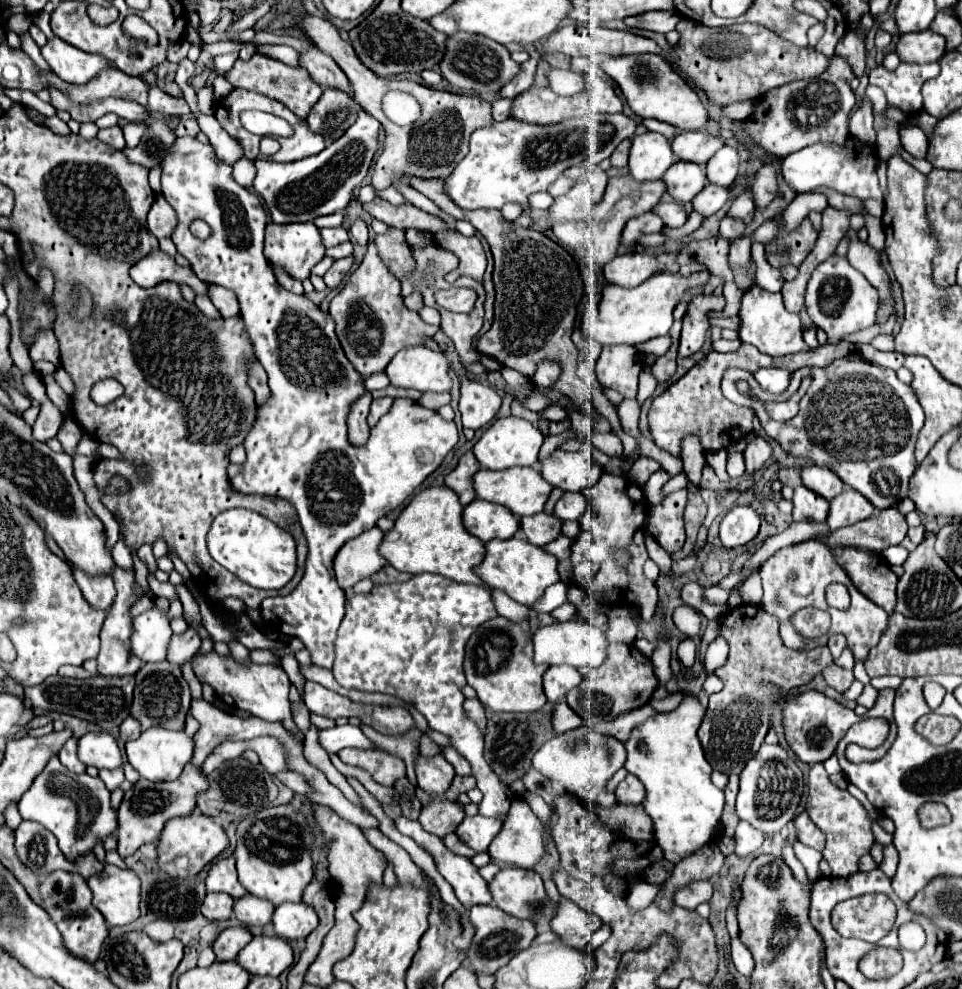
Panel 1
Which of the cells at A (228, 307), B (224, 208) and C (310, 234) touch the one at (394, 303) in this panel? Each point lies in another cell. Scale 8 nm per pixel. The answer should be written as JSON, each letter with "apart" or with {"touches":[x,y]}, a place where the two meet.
{"A":"apart","B":{"touches":[342,347]},"C":"apart"}

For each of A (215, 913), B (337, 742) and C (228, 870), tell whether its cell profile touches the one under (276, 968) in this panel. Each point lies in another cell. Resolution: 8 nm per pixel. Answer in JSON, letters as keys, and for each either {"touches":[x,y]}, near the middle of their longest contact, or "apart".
{"A":"apart","B":"apart","C":"apart"}

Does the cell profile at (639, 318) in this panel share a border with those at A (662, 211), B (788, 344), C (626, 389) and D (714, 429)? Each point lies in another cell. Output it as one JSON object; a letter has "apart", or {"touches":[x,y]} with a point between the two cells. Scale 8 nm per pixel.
{"A":"apart","B":"apart","C":{"touches":[626,344]},"D":"apart"}

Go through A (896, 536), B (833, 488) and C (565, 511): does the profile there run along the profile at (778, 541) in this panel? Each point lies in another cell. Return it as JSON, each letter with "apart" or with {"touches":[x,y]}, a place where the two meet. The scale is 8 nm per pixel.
{"A":{"touches":[825,536]},"B":"apart","C":"apart"}

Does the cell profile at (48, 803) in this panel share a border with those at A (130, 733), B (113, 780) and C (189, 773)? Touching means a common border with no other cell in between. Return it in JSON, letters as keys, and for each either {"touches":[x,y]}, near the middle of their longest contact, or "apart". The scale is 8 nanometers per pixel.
{"A":"apart","B":{"touches":[104,783]},"C":{"touches":[117,821]}}

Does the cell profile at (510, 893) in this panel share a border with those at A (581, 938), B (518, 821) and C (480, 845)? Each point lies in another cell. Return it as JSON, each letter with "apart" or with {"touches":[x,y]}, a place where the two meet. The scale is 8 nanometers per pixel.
{"A":{"touches":[556,912]},"B":{"touches":[517,866]},"C":"apart"}

